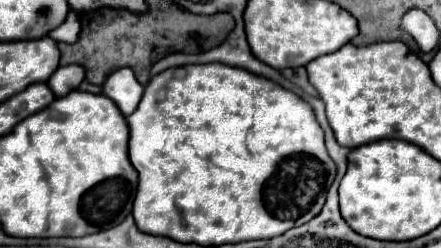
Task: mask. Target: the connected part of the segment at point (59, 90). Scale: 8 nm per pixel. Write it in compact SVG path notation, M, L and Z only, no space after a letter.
M66 65L66 67L58 67L58 71L54 71L54 75L48 79L48 85L56 97L62 97L62 95L68 95L70 91L78 89L78 85L82 81L84 81L84 67Z

